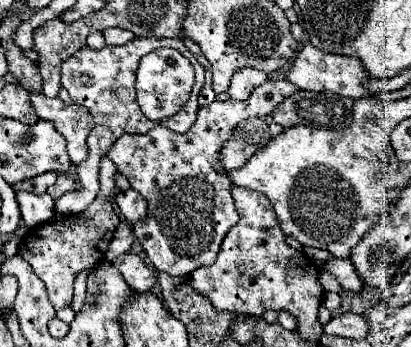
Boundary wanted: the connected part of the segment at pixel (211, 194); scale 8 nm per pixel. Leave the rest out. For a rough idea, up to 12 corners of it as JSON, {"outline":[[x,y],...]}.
{"outline":[[298,87],[202,107],[184,135],[158,123],[108,157],[148,201],[134,233],[156,269],[216,261],[238,221],[220,149],[242,119]]}

